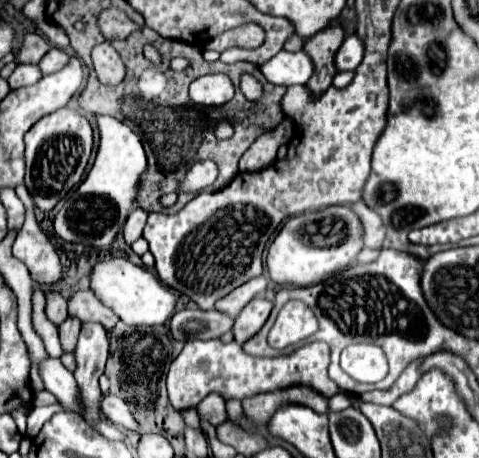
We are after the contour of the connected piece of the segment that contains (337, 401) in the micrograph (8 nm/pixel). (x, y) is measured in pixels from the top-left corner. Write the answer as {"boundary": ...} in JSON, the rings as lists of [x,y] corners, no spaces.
{"boundary":[[[337,393],[329,400],[329,407],[332,412],[339,412],[352,406],[351,401],[342,393]]]}

